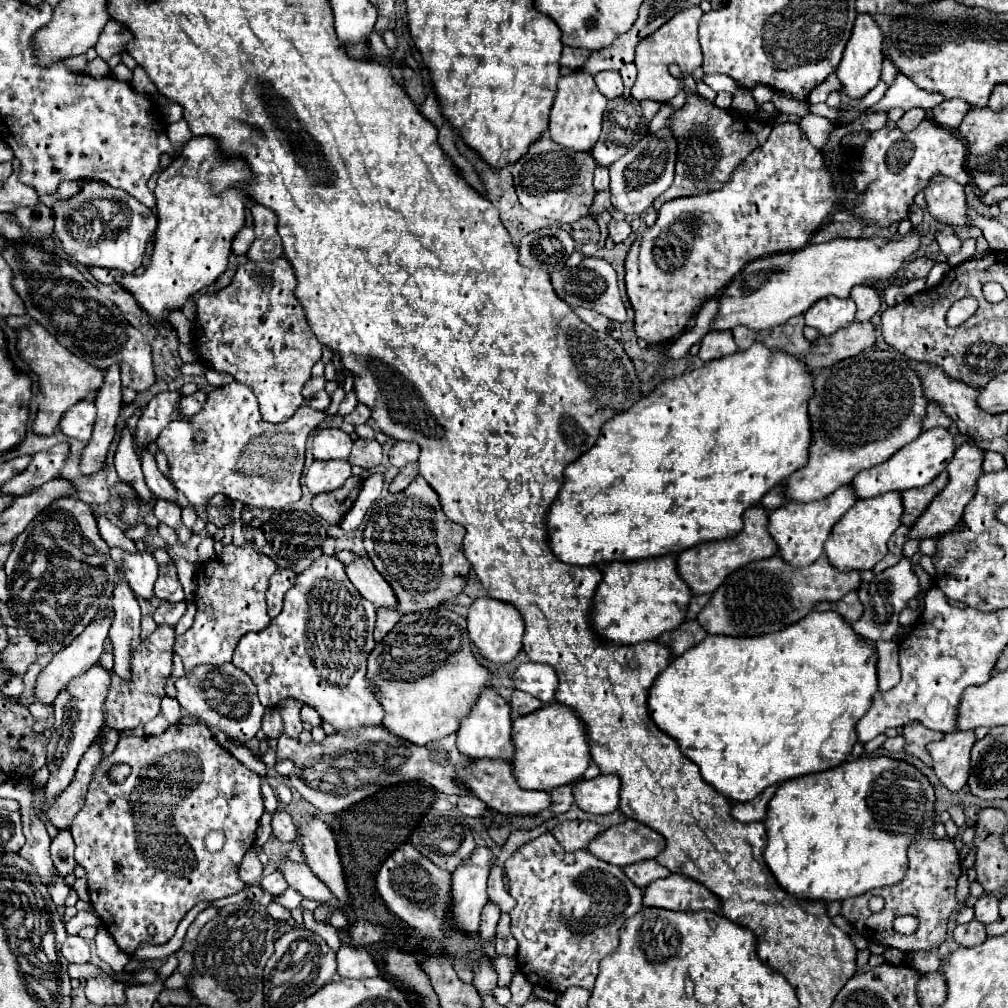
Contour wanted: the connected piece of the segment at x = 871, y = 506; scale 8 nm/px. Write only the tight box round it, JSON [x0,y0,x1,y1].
[824,493,904,571]

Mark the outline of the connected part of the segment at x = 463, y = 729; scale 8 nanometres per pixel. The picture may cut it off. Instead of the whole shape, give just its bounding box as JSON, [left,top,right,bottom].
[456,687,514,761]

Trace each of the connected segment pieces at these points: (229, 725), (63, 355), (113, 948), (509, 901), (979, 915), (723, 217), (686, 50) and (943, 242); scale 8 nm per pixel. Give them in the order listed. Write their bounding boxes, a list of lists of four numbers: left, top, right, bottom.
[[174,665,264,743],[16,323,104,435],[94,927,132,985],[488,863,514,911],[974,895,998,923],[624,121,838,345],[632,7,702,103],[936,227,960,255]]

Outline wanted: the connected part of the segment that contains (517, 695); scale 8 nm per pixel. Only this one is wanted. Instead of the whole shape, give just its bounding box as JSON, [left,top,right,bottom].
[510,691,542,715]

